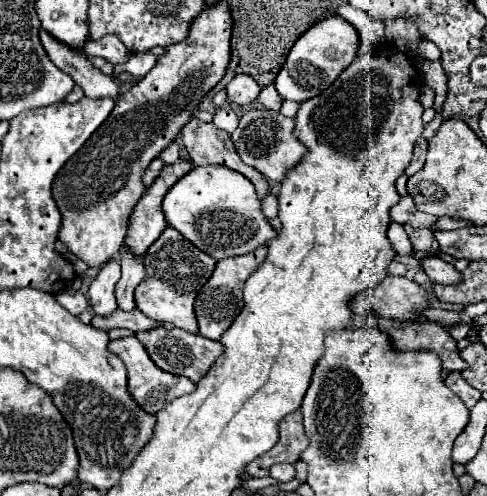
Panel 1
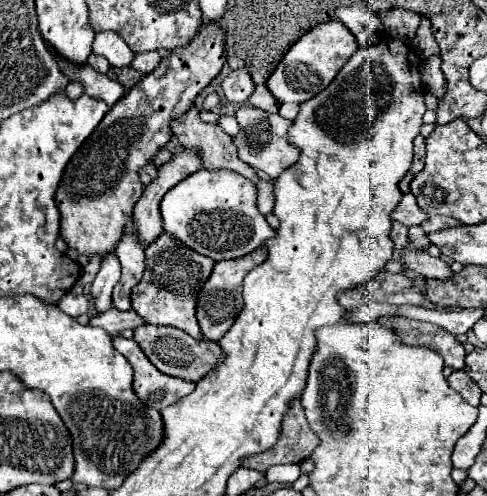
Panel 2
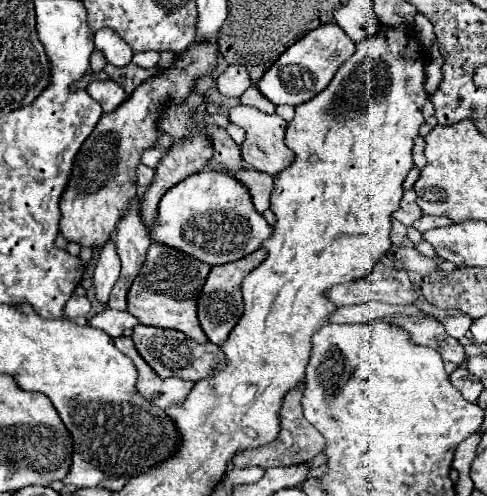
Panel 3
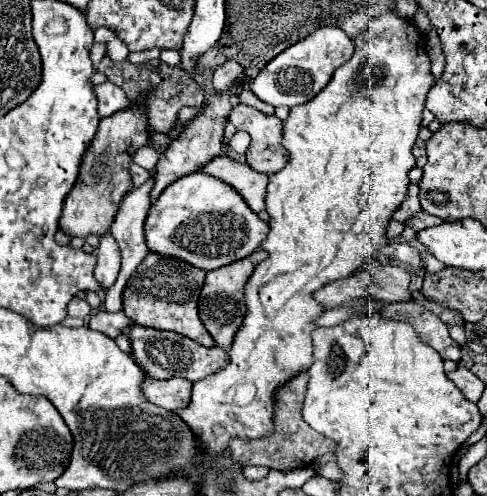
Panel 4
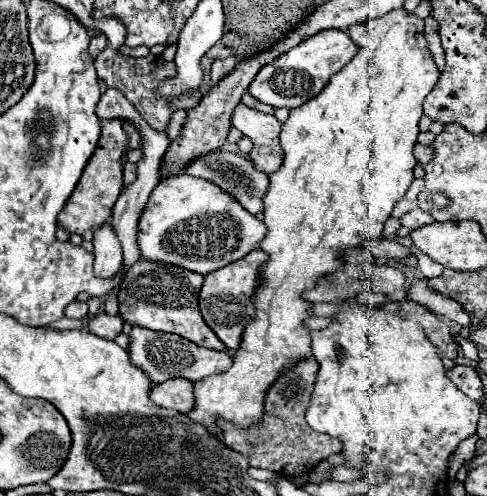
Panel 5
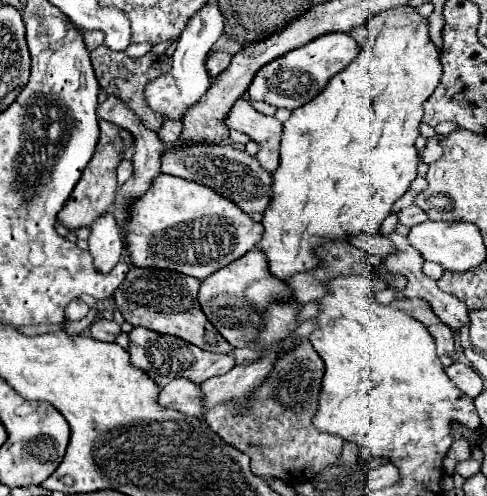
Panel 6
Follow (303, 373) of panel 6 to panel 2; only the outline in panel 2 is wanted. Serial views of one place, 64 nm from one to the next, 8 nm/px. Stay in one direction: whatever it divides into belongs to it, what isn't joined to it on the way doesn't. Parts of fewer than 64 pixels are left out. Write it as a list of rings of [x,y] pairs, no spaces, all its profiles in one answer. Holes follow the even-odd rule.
[[[294,400],[288,414],[282,420],[280,438],[274,444],[274,448],[262,452],[260,456],[250,456],[244,460],[244,468],[252,468],[258,472],[266,472],[274,464],[292,464],[302,462],[312,454],[312,448],[316,446],[316,434],[308,428],[304,410],[300,400]]]

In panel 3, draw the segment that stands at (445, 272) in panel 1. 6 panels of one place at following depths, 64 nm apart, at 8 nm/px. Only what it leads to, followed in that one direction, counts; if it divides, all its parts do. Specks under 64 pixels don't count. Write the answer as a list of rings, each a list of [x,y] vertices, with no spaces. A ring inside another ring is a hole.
[[[414,246],[396,248],[396,260],[400,260],[404,264],[404,268],[408,268],[412,272],[418,272],[422,276],[426,276],[430,272],[436,272],[438,266],[440,266],[438,258],[426,258]]]

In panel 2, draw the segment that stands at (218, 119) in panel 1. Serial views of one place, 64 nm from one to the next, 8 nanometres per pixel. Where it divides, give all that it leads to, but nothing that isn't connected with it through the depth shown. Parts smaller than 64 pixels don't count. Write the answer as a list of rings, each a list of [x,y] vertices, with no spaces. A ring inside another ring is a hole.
[[[222,114],[220,120],[218,120],[218,126],[220,126],[222,130],[226,130],[230,136],[236,136],[236,132],[240,130],[240,128],[238,128],[238,120],[236,120],[232,114]]]

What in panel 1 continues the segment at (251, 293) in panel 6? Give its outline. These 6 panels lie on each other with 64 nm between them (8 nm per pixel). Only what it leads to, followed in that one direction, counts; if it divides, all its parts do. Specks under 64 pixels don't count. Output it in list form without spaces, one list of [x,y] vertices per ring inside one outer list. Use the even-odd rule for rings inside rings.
[[[260,246],[254,252],[250,252],[250,254],[236,256],[236,258],[224,258],[224,260],[220,260],[216,264],[216,270],[212,272],[210,280],[202,286],[202,290],[198,292],[196,302],[194,302],[198,328],[200,328],[200,334],[204,338],[220,340],[220,336],[230,328],[230,324],[234,322],[234,318],[240,314],[240,310],[244,306],[244,300],[242,300],[244,282],[266,260],[266,254],[268,254],[268,248]]]

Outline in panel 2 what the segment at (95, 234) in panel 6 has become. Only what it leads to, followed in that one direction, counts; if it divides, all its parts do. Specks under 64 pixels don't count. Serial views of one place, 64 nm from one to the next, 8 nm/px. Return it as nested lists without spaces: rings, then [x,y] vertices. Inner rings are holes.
[[[114,254],[106,256],[102,260],[100,272],[96,274],[96,278],[92,282],[92,288],[90,288],[94,308],[98,312],[106,312],[106,310],[112,308],[112,290],[114,290],[114,284],[118,280],[120,280],[120,262]]]

